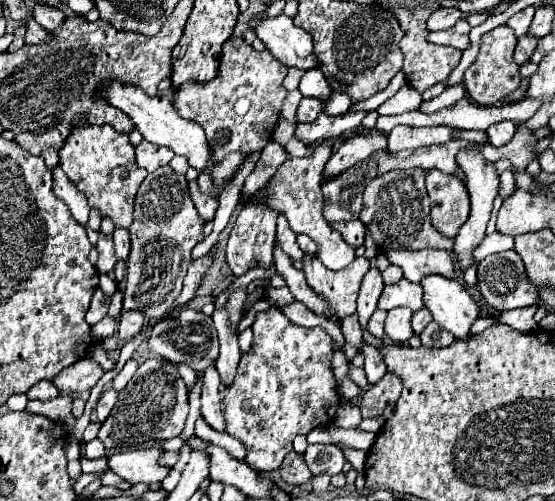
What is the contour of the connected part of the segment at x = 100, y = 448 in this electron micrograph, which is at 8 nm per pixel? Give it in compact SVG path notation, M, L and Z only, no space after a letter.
M94 439L94 441L84 445L84 453L88 459L98 459L98 457L106 455L106 449L104 449L104 443L100 439Z

